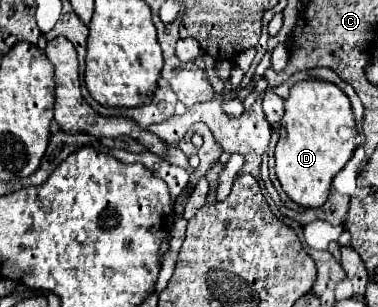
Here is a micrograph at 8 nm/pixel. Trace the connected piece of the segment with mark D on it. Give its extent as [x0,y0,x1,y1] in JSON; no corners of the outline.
[275,81,357,207]

